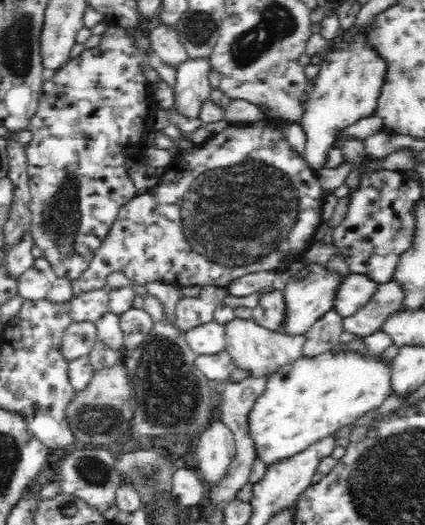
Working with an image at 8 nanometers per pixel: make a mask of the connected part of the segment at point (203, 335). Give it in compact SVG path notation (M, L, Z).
M215 320L185 328L184 338L188 345L200 355L213 355L226 348L223 327Z

